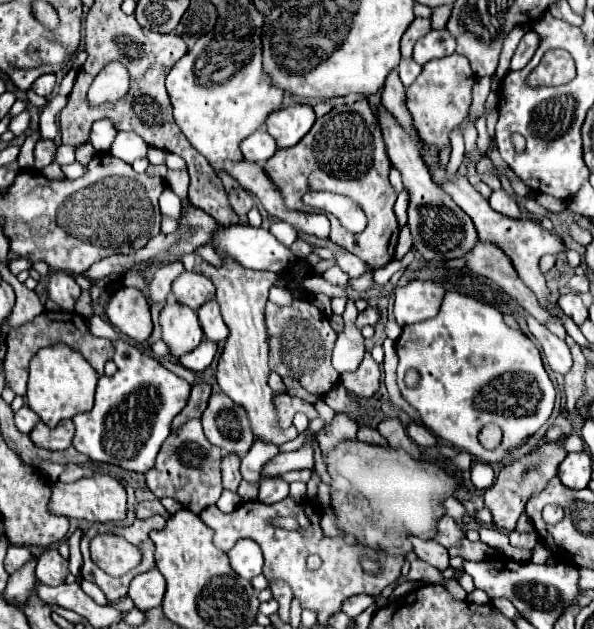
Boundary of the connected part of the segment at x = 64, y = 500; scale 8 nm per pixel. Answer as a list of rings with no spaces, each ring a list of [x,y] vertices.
[[[94,474],[90,478],[80,478],[72,484],[56,482],[52,486],[50,512],[54,512],[56,516],[88,522],[122,522],[126,518],[126,490],[118,480],[108,474]]]

